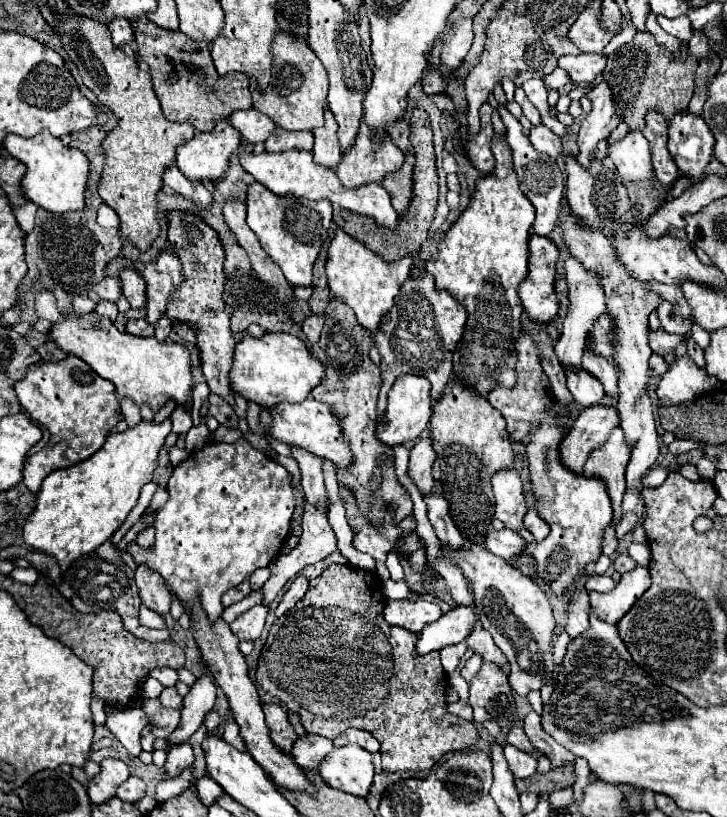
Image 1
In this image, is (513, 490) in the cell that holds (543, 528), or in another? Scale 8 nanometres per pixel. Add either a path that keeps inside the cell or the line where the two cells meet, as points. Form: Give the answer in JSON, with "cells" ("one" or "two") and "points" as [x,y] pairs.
{"cells":"two","points":[[528,510],[528,513],[525,515],[524,518],[524,524],[525,527],[533,534],[535,543]]}

